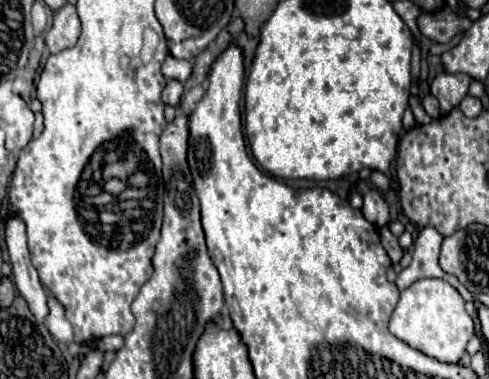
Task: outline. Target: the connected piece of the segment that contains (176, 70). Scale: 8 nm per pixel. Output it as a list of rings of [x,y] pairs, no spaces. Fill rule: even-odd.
[[[168,55],[166,61],[162,63],[162,73],[164,73],[166,79],[176,79],[176,81],[184,83],[192,73],[192,63]]]

